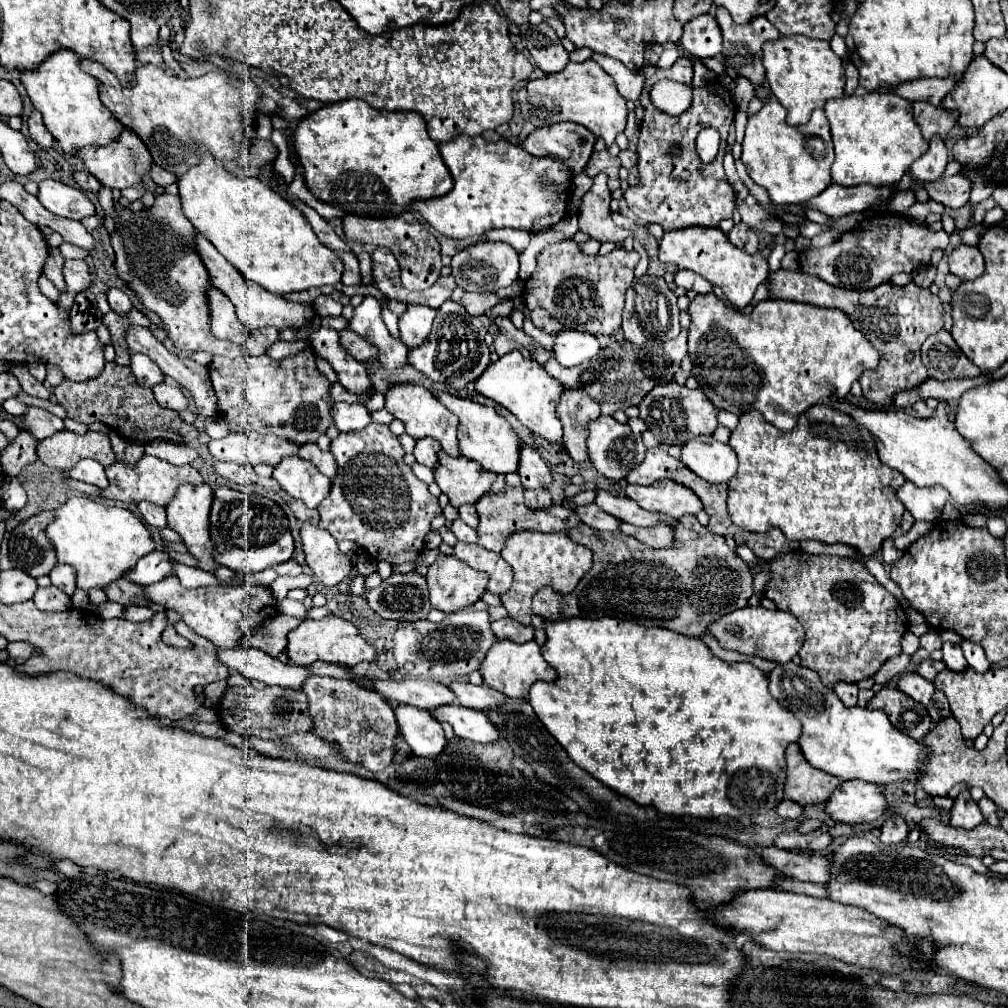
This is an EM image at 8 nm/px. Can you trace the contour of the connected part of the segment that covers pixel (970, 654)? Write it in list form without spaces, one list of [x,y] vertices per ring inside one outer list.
[[[962,640],[962,652],[968,660],[968,666],[974,668],[976,672],[986,672],[990,668],[986,656],[984,656],[984,650],[976,644],[976,642],[968,642],[968,640]]]

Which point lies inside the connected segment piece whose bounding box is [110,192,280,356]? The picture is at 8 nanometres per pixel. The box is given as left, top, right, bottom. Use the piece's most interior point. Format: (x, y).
(154, 256)

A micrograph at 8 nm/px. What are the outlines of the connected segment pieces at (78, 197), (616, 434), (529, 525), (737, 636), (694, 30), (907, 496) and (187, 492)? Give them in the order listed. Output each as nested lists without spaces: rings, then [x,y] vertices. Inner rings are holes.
[[[42,180],[38,184],[40,204],[56,216],[82,220],[94,214],[94,204],[78,190],[58,180]]]
[[[600,416],[596,420],[590,420],[586,424],[588,428],[588,460],[596,468],[600,476],[604,476],[612,484],[620,484],[626,480],[626,476],[632,472],[634,466],[638,466],[644,460],[646,446],[642,444],[642,438],[630,430],[630,426],[616,422],[612,416]]]
[[[504,486],[504,490],[500,494],[484,494],[478,502],[476,502],[476,510],[478,510],[478,518],[480,518],[480,524],[476,528],[478,532],[478,544],[492,550],[492,552],[500,552],[506,538],[516,532],[516,530],[540,530],[540,532],[566,532],[570,528],[574,528],[580,518],[574,514],[572,508],[566,508],[566,506],[548,506],[548,508],[538,508],[538,510],[532,510],[532,508],[526,508],[524,504],[524,488],[522,486],[516,486],[516,488],[510,488],[510,486]]]
[[[746,606],[736,612],[730,612],[728,616],[722,616],[720,620],[716,620],[716,624],[712,624],[710,634],[724,650],[736,650],[746,656],[760,656],[772,662],[790,662],[804,644],[804,628],[796,620],[796,616],[792,616],[792,612],[766,610],[762,606]]]
[[[710,12],[692,18],[684,24],[684,34],[680,44],[694,58],[716,56],[722,48],[722,32]]]
[[[906,480],[898,488],[898,498],[900,502],[910,510],[914,520],[924,520],[924,522],[936,522],[938,516],[942,514],[942,508],[946,504],[948,490],[940,486],[932,488],[918,488],[910,480]]]
[[[182,484],[178,486],[174,498],[166,504],[168,514],[168,526],[178,532],[184,538],[184,544],[188,546],[188,552],[198,558],[198,568],[212,572],[218,564],[212,560],[212,544],[208,536],[208,514],[212,504],[212,488],[208,484]]]

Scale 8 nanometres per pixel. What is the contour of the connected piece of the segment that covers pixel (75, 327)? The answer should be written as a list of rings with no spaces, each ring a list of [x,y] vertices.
[[[84,290],[76,296],[76,302],[70,312],[70,322],[72,322],[72,332],[86,332],[86,330],[96,330],[100,326],[100,316],[102,312],[96,306],[96,298],[90,290]]]

